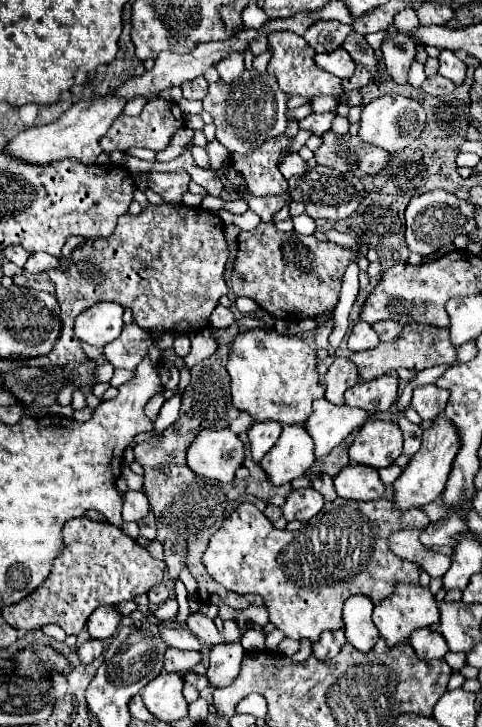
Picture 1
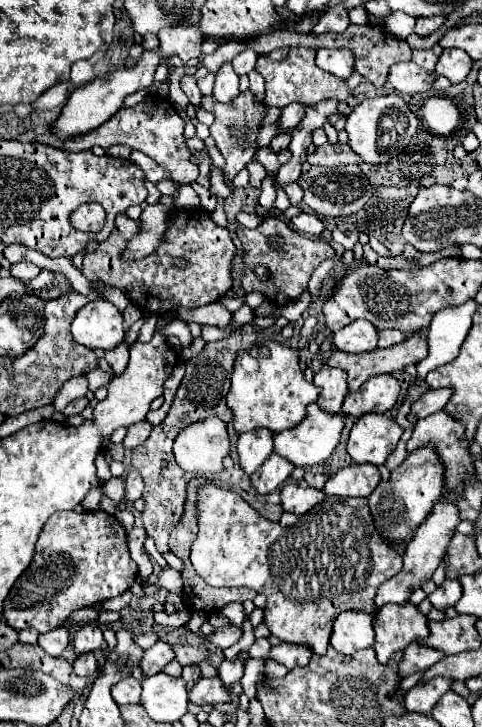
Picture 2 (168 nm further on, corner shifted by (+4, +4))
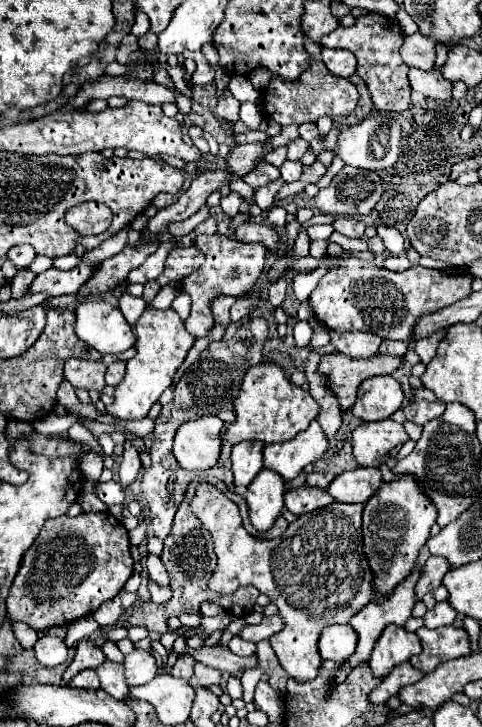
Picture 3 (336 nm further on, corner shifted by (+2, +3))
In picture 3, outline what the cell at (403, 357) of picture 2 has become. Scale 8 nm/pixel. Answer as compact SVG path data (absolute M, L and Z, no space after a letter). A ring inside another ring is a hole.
M337 352L323 356L317 366L317 372L327 376L329 390L337 396L341 412L345 412L355 404L355 392L363 380L381 374L393 374L401 362L403 360L395 356L383 356L383 354L357 360Z

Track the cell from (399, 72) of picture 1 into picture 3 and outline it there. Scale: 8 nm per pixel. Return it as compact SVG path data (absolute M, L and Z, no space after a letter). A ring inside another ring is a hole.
M409 70L409 82L411 88L425 94L427 98L435 100L451 100L451 88L453 84L441 76L439 70Z

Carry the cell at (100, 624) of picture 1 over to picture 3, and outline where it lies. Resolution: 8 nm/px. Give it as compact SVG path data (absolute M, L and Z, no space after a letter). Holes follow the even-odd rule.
M83 640L83 642L79 642L79 646L77 646L77 652L75 652L73 662L67 666L67 670L65 670L65 674L63 674L63 680L69 684L69 682L73 680L73 676L77 676L77 674L83 672L83 670L89 670L89 668L93 670L93 668L97 668L97 664L103 664L103 660L105 660L103 652L101 652L95 644Z

